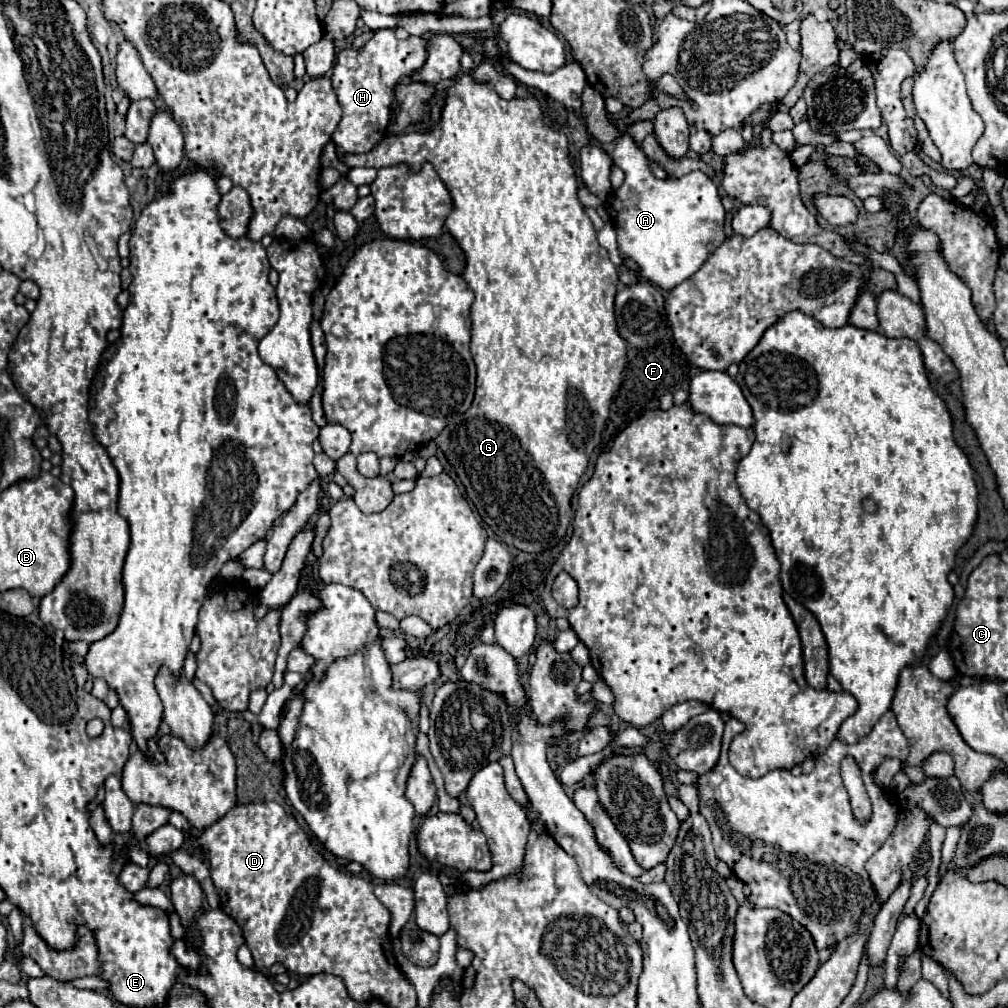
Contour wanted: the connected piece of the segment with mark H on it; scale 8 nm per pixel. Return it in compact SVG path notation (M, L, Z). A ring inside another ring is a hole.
M393 29L375 31L371 41L367 41L365 47L359 51L355 49L339 51L331 75L333 89L343 109L343 119L339 121L333 133L333 141L337 145L339 155L367 153L385 137L395 85L399 83L399 79L415 73L423 63L425 39L409 37L401 41L395 37Z

